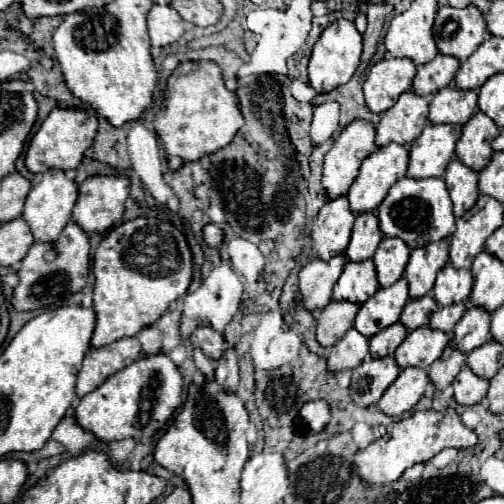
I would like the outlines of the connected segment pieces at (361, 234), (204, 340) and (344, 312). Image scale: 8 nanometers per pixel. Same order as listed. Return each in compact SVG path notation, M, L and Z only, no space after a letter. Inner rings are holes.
M359 213L353 223L351 241L345 255L349 261L357 263L371 259L379 241L381 241L381 231L377 225L377 217L373 213Z
M197 327L191 335L193 345L199 345L203 349L205 355L211 355L213 359L221 357L221 353L225 351L225 339L219 331L215 331L213 327Z
M331 301L317 317L317 341L321 347L335 345L351 327L357 315L357 305L349 301Z

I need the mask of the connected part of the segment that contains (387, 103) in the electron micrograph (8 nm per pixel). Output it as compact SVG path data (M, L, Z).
M381 59L375 63L363 83L367 107L377 115L393 107L399 95L411 87L415 73L417 69L409 59Z

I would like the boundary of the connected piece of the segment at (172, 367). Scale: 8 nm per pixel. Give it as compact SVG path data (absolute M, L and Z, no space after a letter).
M163 353L153 357L139 357L133 365L109 377L101 387L87 393L73 411L73 419L85 431L91 431L99 441L111 443L133 437L137 441L153 437L165 427L167 419L181 405L183 377L177 365Z

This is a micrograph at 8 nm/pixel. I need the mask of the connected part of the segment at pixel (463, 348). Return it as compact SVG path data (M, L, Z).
M483 309L465 311L461 321L453 329L451 347L459 349L461 353L471 353L473 349L481 347L485 341L491 341L489 319L491 315Z

